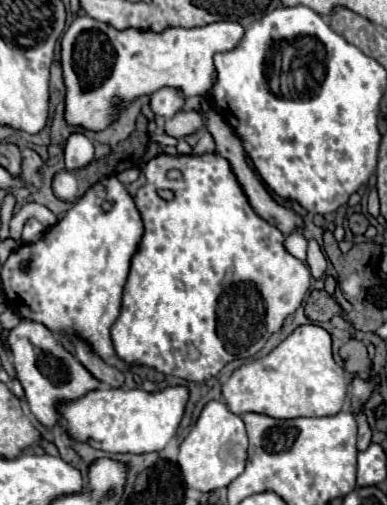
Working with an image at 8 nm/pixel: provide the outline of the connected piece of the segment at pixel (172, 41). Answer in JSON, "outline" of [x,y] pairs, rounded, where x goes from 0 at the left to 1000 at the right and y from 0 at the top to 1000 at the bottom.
{"outline":[[[202,32],[171,67],[160,71],[160,139],[171,162],[171,238],[176,246],[212,250],[227,257],[274,253],[300,230],[300,194],[315,206],[393,186],[424,170],[470,174],[481,190],[527,190],[553,170],[553,107],[589,103],[625,79],[630,55],[615,44],[553,44],[522,55],[429,55],[419,67],[367,63],[351,55],[300,59],[284,48],[253,44],[233,32]]]}

